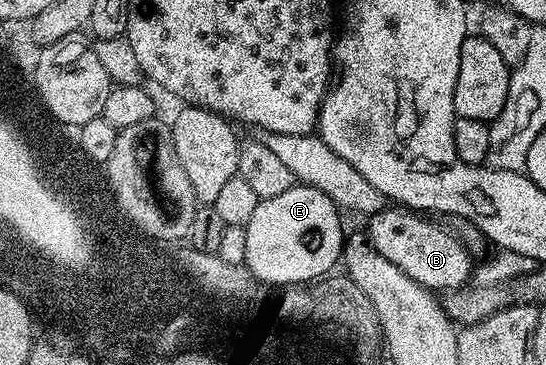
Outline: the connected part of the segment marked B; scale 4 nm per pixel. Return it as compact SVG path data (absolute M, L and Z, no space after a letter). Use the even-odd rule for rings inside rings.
M398 205L391 206L369 216L368 242L380 253L380 257L388 257L388 261L392 261L396 269L408 273L408 277L412 277L412 281L416 281L421 287L435 293L449 293L467 286L471 282L470 252L453 230L445 231L440 224L433 223L430 219L433 218Z

